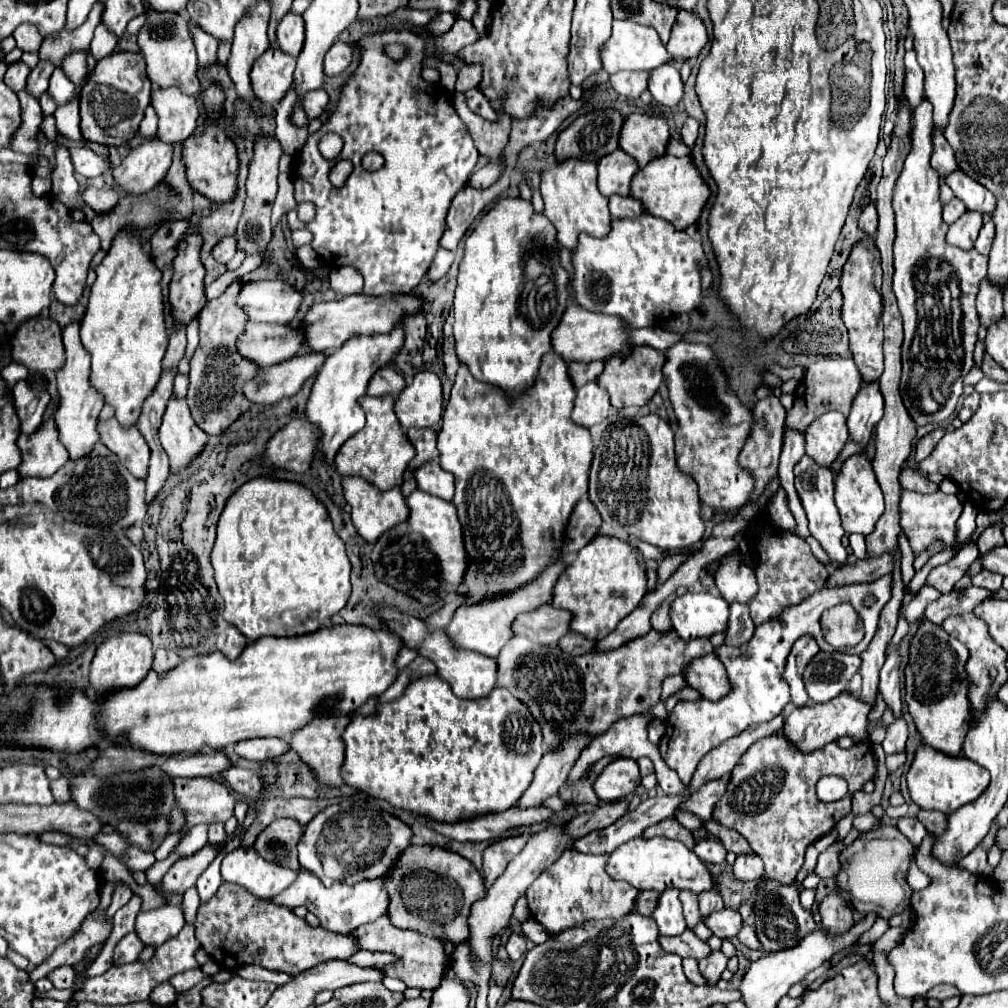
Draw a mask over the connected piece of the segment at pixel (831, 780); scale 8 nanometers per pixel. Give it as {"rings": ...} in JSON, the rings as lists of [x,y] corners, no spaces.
{"rings":[[[825,776],[816,785],[818,798],[832,802],[832,797],[844,797],[848,793],[847,782],[839,776]]]}

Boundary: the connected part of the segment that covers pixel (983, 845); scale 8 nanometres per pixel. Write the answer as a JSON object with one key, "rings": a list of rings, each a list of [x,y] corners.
{"rings":[[[997,822],[991,824],[991,830],[989,830],[987,836],[979,842],[979,846],[977,846],[975,850],[971,850],[965,858],[961,858],[961,860],[957,862],[957,866],[959,866],[959,868],[963,866],[963,870],[967,870],[967,872],[971,872],[971,874],[991,876],[991,874],[993,874],[993,868],[991,868],[989,862],[987,862],[987,852],[989,852],[989,848],[995,844],[995,838],[991,838],[991,836],[995,836],[995,834],[997,834]]]}

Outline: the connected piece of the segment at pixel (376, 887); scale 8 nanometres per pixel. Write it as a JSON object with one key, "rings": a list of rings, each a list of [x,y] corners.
{"rings":[[[299,872],[297,880],[287,890],[273,896],[273,904],[287,906],[291,910],[305,904],[305,908],[319,918],[321,928],[331,930],[331,932],[339,932],[339,934],[349,934],[351,930],[359,928],[361,924],[373,922],[375,918],[379,918],[387,912],[389,898],[387,898],[387,890],[383,884],[385,884],[383,878],[377,878],[377,880],[363,880],[353,886],[335,882],[333,886],[327,888],[315,874]]]}

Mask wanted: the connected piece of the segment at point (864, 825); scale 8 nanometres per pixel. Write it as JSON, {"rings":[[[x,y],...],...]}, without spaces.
{"rings":[[[865,812],[865,814],[857,814],[853,818],[853,828],[857,828],[859,832],[871,832],[879,826],[879,820],[871,814],[871,812]]]}

